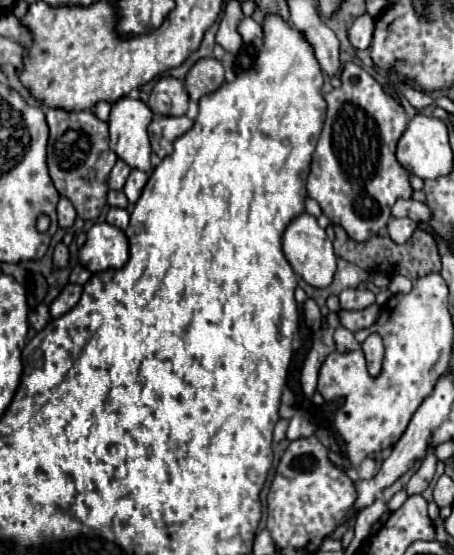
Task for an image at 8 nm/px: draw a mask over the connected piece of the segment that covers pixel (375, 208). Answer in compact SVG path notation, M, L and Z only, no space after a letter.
M345 63L341 81L343 85L339 89L333 89L325 95L327 117L313 153L311 175L307 179L307 195L319 203L321 211L331 219L331 223L341 223L341 227L355 241L367 241L367 237L377 235L381 229L385 229L393 203L399 197L409 199L413 193L409 185L409 173L399 165L395 157L397 139L407 127L407 115L405 109L391 95L387 95L383 87L359 65Z

